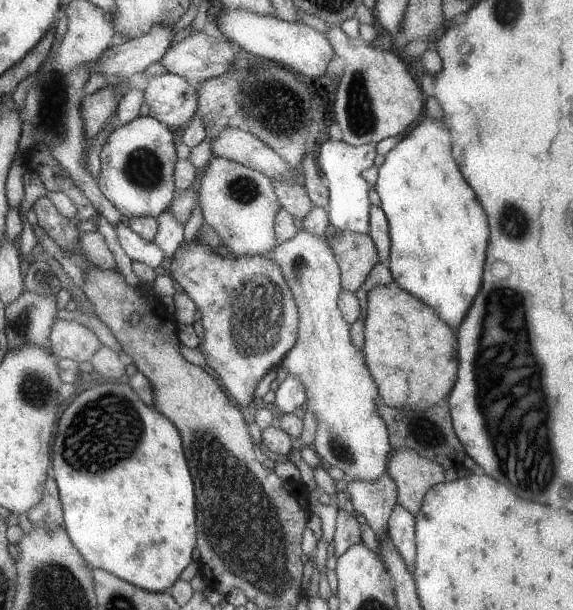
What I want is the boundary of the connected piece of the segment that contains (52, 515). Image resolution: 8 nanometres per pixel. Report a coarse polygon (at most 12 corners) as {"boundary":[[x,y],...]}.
{"boundary":[[51,474],[42,496],[27,510],[31,525],[62,526],[58,489]]}

